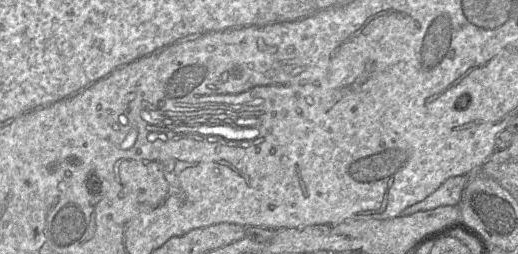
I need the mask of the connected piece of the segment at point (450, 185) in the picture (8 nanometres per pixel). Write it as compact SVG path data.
M467 175L452 176L446 179L426 198L405 208L399 215L409 215L417 211L430 210L443 205L458 205L467 183Z

